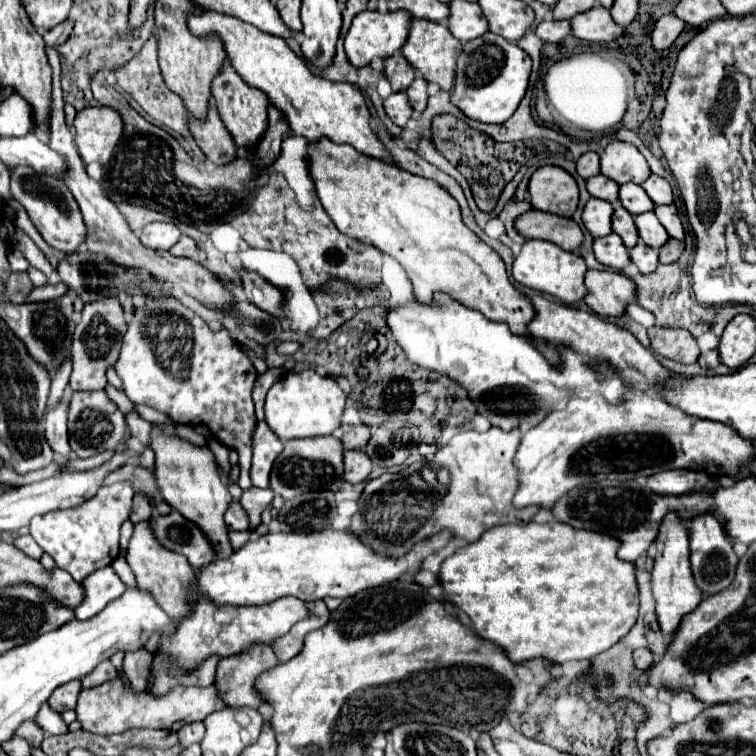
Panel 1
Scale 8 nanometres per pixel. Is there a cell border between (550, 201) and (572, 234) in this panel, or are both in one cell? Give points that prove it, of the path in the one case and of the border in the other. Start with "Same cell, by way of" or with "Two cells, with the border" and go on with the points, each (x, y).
Two cells, with the border (533, 209), (538, 209), (541, 211), (546, 211), (547, 213), (554, 213), (557, 215), (562, 215), (563, 217), (571, 218)

